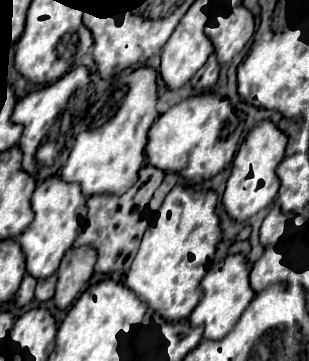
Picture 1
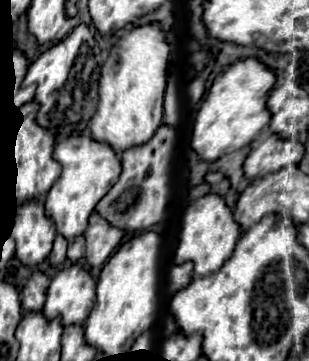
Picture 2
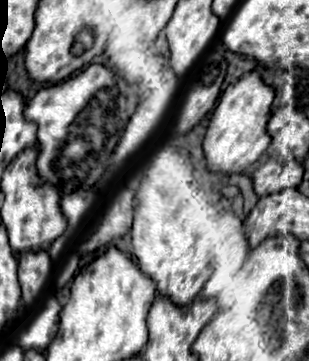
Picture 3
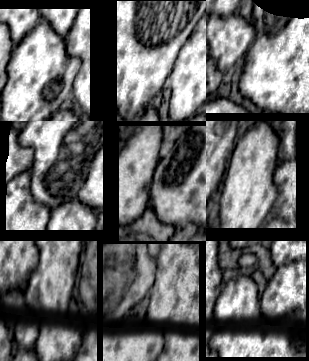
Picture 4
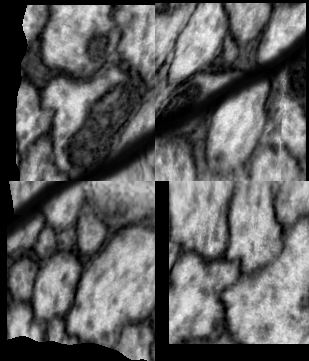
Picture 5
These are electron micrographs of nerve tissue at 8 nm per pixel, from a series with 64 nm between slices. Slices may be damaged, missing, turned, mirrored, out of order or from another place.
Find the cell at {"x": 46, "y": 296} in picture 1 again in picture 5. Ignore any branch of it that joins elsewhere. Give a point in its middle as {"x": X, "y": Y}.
{"x": 68, "y": 239}

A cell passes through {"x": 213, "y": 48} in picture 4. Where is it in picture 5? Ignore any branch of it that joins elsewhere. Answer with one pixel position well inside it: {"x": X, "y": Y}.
{"x": 248, "y": 16}

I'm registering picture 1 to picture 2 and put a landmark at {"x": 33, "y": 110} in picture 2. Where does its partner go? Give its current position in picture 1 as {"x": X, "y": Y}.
{"x": 17, "y": 161}

